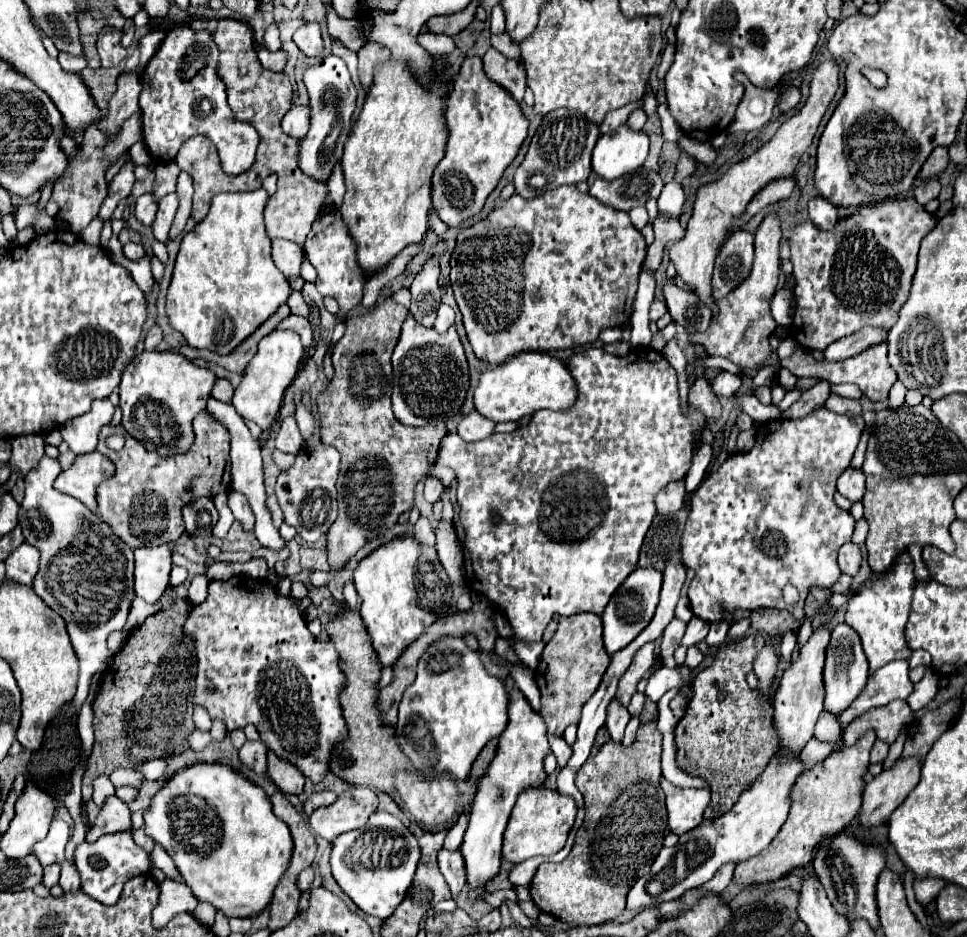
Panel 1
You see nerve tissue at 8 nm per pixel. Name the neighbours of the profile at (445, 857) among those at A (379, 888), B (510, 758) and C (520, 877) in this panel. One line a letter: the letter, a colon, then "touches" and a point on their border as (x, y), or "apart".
A: apart
B: touches (463, 863)
C: apart

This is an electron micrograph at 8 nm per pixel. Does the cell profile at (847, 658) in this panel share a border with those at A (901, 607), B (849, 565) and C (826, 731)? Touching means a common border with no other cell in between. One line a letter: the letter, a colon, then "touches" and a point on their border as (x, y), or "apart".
A: touches (861, 646)
B: apart
C: touches (830, 713)

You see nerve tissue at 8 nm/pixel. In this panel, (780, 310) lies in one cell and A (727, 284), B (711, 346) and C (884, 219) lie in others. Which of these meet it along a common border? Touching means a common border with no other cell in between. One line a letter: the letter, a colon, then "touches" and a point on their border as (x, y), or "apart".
A: apart
B: touches (770, 308)
C: touches (794, 308)

